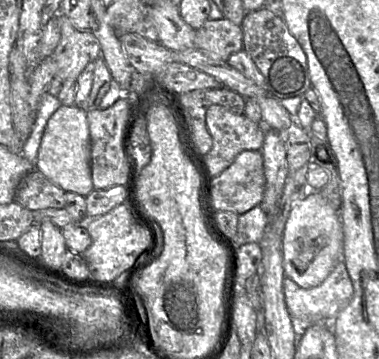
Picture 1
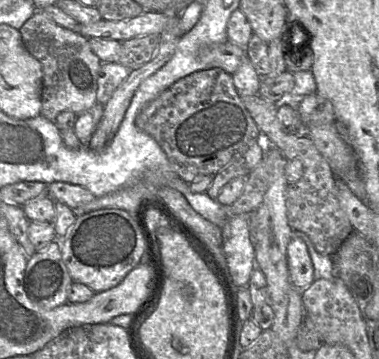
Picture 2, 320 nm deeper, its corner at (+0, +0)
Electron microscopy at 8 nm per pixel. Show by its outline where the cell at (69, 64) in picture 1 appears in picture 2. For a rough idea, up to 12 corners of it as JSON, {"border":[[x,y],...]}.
{"border":[[39,11],[20,33],[42,67],[43,117],[97,103],[88,38]]}

